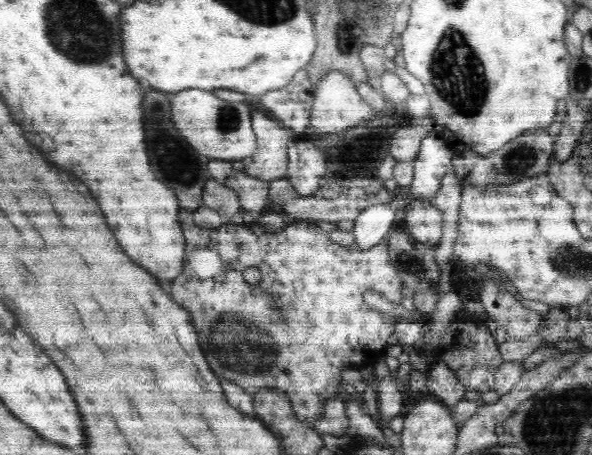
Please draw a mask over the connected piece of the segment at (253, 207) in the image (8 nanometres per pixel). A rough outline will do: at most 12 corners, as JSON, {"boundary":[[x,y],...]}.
{"boundary":[[241,170],[224,184],[255,218],[269,200],[270,183]]}

